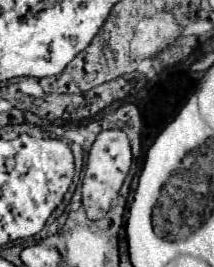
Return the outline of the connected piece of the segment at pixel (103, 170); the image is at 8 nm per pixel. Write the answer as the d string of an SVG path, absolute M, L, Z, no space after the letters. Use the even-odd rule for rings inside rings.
M121 129L101 131L89 151L83 179L83 207L91 221L97 221L107 215L107 211L111 209L111 201L119 195L119 189L129 173L129 167L131 167L131 149L127 135Z

